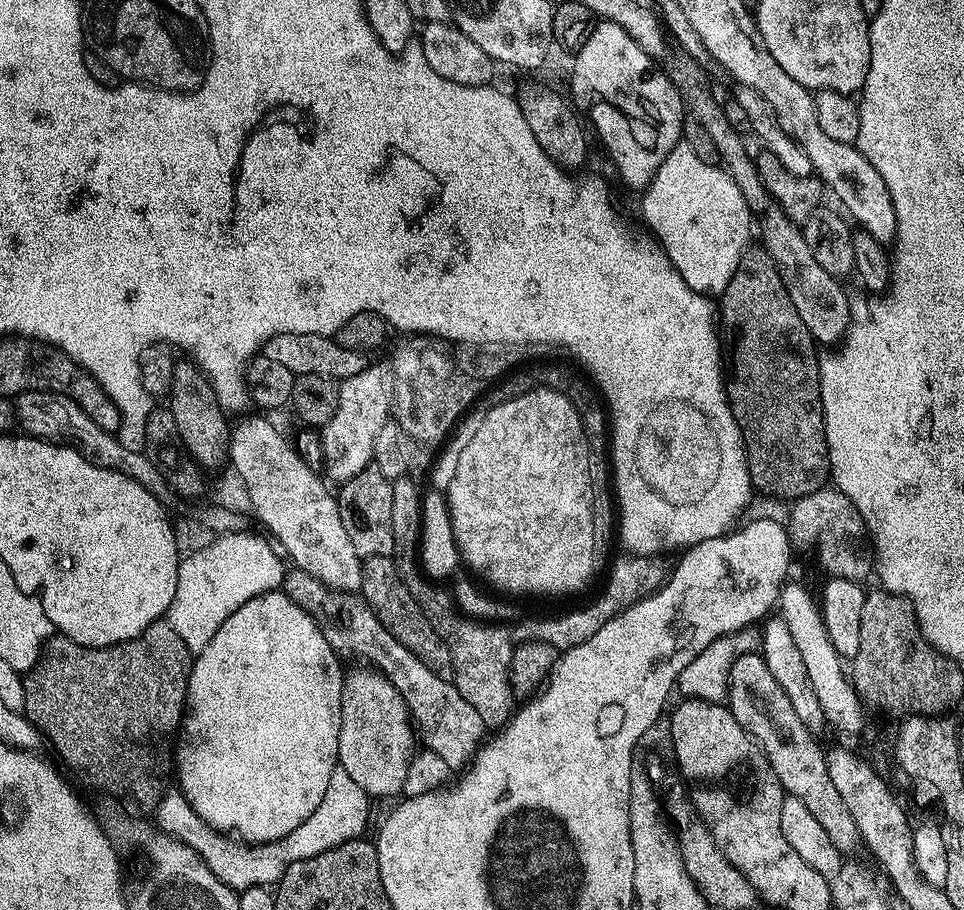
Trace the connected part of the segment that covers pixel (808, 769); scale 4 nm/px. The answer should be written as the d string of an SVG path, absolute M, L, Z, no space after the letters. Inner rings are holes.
M741 651L728 675L727 703L734 718L764 751L785 793L802 798L810 814L814 814L814 818L818 818L818 823L826 829L830 842L834 842L842 854L849 854L856 847L859 849L862 841L858 826L854 826L854 817L850 810L846 810L846 802L842 802L842 794L838 794L838 786L834 786L830 778L825 749L820 749L816 741L819 739L804 725L802 718L794 714L794 706L790 706L786 690L782 690L774 674L770 674L770 666L766 666L763 655L759 651L748 651Z

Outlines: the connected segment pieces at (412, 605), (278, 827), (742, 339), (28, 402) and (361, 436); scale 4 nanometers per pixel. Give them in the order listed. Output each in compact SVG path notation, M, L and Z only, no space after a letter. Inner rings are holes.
M369 556L361 563L360 569L362 570L362 582L359 595L382 622L382 626L386 626L386 630L390 634L394 634L394 638L398 638L398 642L402 642L402 646L406 646L406 650L410 650L410 654L414 654L414 658L418 658L418 662L422 662L422 666L434 670L434 674L438 674L438 678L452 680L450 650L442 642L442 638L438 638L438 634L434 630L434 626L430 626L426 614L422 614L418 602L414 602L410 590L406 590L396 569L395 560L391 556Z
M282 590L250 598L246 606L238 606L238 610L234 610L234 614L230 614L230 618L218 626L218 634L210 638L202 651L195 653L188 674L186 711L174 744L174 776L180 779L179 790L189 806L197 812L198 818L204 819L218 832L235 833L241 841L267 844L270 840L284 840L286 834L298 830L298 826L302 826L302 822L306 822L306 818L318 810L318 802L322 802L326 795L326 786L330 786L330 774L337 768L340 758L338 738L342 722L342 686L346 675L345 669L340 669L340 663L341 657L330 646L330 642L326 642L321 625L290 602Z
M749 246L738 258L738 266L734 266L734 274L730 277L730 282L726 282L726 290L719 293L718 296L718 328L722 333L722 356L726 361L728 404L736 415L736 425L740 428L741 436L744 437L753 489L757 493L765 492L768 496L777 496L780 500L788 500L787 502L795 502L801 500L806 494L814 494L820 488L825 487L830 480L828 443L826 442L824 411L820 397L820 356L818 351L816 352L818 344L813 340L810 330L806 330L806 322L802 322L798 310L794 310L794 302L790 302L790 294L786 294L786 286L782 286L782 278L774 266L774 258L770 258L770 254L764 247Z
M28 391L16 398L14 407L19 427L22 426L21 429L27 435L72 447L86 459L86 462L91 462L102 469L112 469L126 474L150 494L160 492L160 477L163 476L163 471L154 466L142 450L127 450L113 433L98 426L72 399L50 391Z
M369 366L356 377L339 381L338 387L340 393L334 418L324 425L319 438L324 451L323 475L329 481L343 482L354 478L354 474L362 474L372 463L374 437L390 420L390 372L387 367Z

